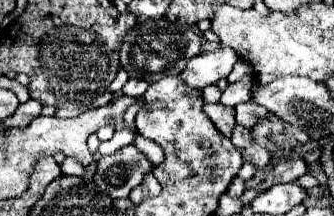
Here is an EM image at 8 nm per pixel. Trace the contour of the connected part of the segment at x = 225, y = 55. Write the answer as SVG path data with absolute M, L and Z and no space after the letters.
M220 48L216 52L204 52L188 60L186 68L178 74L184 84L196 90L204 90L210 84L216 84L220 78L226 78L234 64L238 62L238 54L232 48Z

